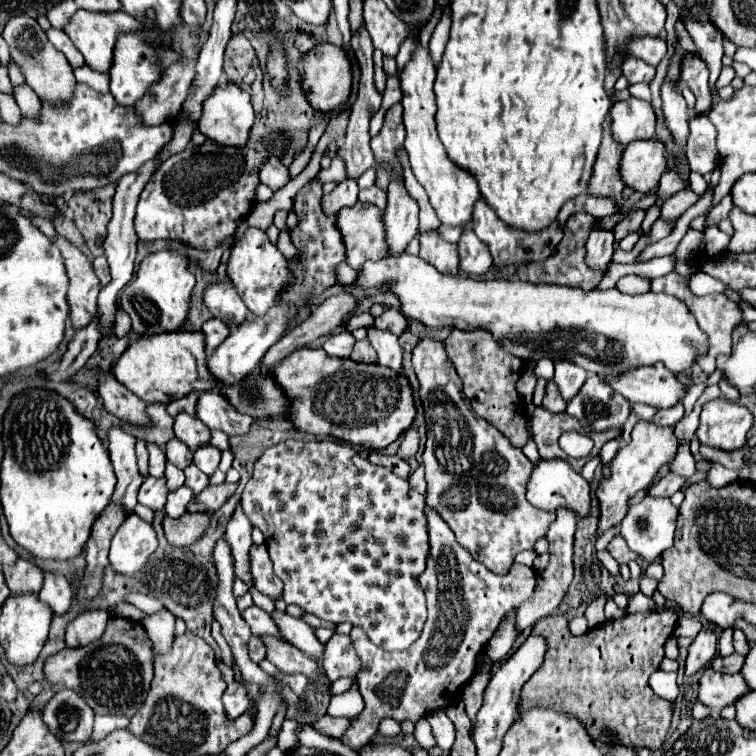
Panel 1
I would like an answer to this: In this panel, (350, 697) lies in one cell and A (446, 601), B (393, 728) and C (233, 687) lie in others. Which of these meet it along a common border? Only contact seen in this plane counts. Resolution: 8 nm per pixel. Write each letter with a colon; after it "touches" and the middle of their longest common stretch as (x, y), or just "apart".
A: touches (360, 695)
B: apart
C: apart

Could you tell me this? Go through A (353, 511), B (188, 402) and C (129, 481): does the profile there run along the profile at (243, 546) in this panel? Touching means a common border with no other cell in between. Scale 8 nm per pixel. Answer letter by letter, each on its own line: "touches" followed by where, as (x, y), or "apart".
A: touches (246, 515)
B: apart
C: apart

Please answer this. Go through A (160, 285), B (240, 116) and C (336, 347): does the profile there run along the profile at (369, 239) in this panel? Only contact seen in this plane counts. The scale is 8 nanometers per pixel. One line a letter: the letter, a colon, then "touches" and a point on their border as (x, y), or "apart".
A: apart
B: apart
C: apart

